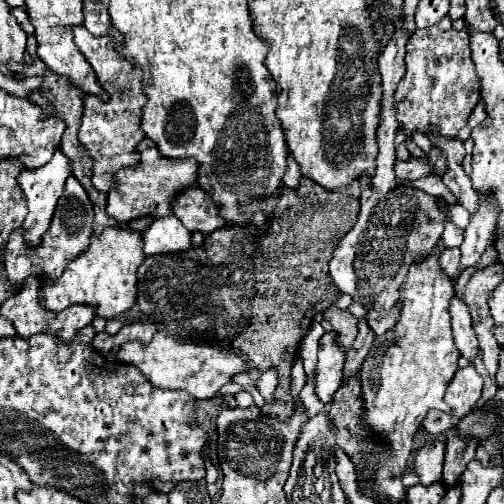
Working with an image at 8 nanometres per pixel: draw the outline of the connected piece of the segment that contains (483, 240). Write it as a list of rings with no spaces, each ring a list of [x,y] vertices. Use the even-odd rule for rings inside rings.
[[[489,198],[479,200],[479,210],[465,228],[465,240],[461,244],[461,266],[459,266],[461,272],[475,266],[485,248],[493,244],[493,230],[495,230],[493,218],[495,218],[493,202],[489,202]]]

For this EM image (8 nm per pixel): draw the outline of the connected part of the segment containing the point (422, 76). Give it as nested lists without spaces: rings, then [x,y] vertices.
[[[447,16],[437,26],[415,30],[407,44],[405,76],[395,90],[397,122],[407,140],[411,140],[413,132],[457,136],[457,132],[467,124],[469,114],[473,112],[477,102],[479,82],[471,60],[467,30],[457,32]]]

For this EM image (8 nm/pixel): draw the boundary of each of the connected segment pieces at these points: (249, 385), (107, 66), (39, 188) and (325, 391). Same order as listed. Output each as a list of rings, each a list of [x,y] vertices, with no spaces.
[[[240,374],[234,377],[234,383],[240,385],[244,390],[247,390],[252,395],[254,403],[262,407],[263,398],[259,394],[255,382],[256,380],[252,377],[252,374]]]
[[[75,26],[73,34],[75,34],[75,44],[79,46],[81,54],[93,66],[97,74],[97,82],[109,94],[109,100],[101,104],[101,108],[91,110],[93,116],[87,118],[87,112],[85,112],[83,124],[79,128],[79,142],[87,150],[87,156],[93,158],[91,182],[97,190],[109,192],[109,188],[113,188],[115,172],[125,166],[135,166],[139,162],[139,154],[135,152],[135,148],[145,138],[139,126],[141,106],[145,104],[143,90],[141,90],[141,74],[135,72],[125,60],[117,56],[113,32],[107,32],[105,36],[93,36],[89,34],[89,30],[85,30],[85,26]]]
[[[57,150],[53,154],[53,158],[45,166],[41,166],[37,170],[23,170],[17,176],[17,184],[19,184],[21,192],[27,198],[27,210],[29,210],[25,220],[23,220],[23,230],[25,230],[23,238],[25,238],[27,248],[37,248],[41,244],[41,240],[43,240],[43,234],[49,230],[57,200],[63,194],[63,186],[65,186],[65,180],[67,180],[69,174],[71,174],[71,164],[69,164],[67,156],[61,150]]]
[[[323,334],[319,340],[319,362],[315,366],[315,394],[323,404],[329,404],[341,386],[341,362],[345,362],[345,352],[339,350],[335,334]]]

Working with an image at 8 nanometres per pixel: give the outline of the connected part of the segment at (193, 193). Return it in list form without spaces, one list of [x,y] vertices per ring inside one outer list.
[[[195,186],[181,190],[173,200],[171,208],[173,208],[173,214],[191,232],[201,232],[207,236],[213,230],[227,224],[219,214],[219,206],[213,206],[209,194],[203,194],[203,190]]]

